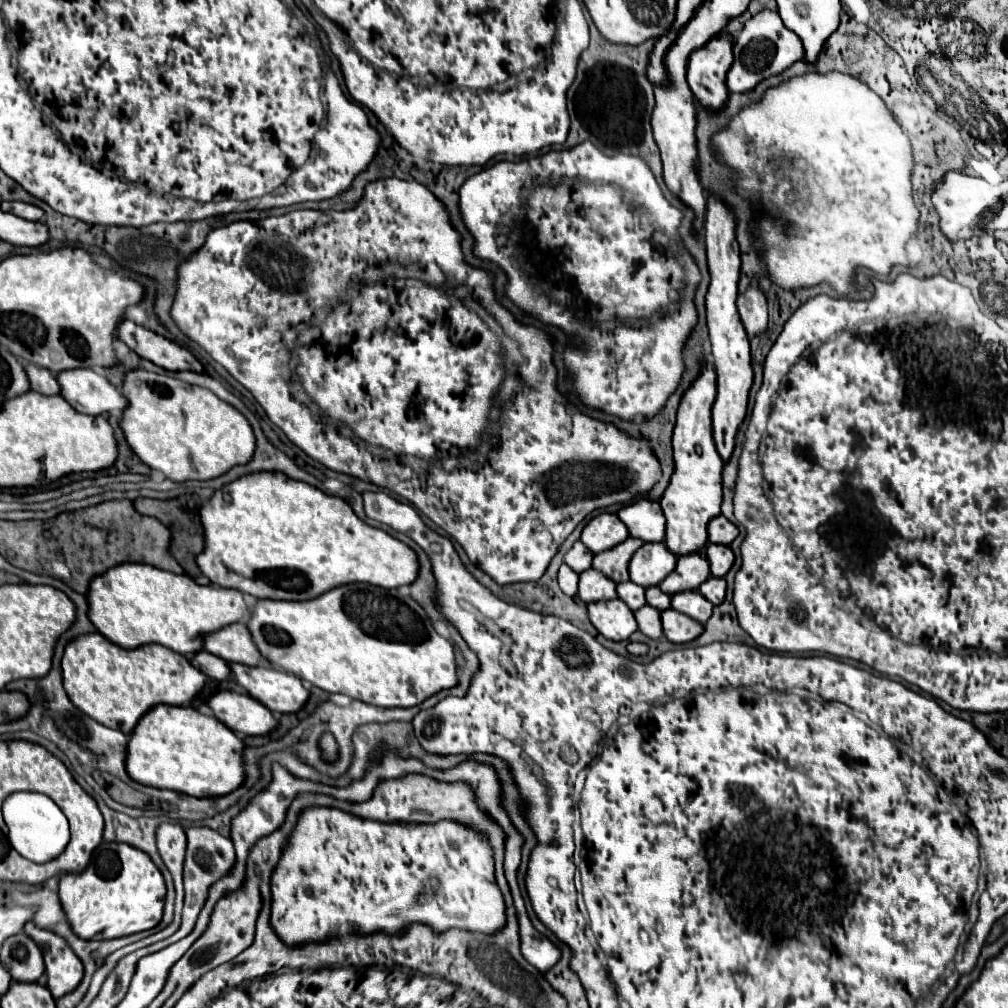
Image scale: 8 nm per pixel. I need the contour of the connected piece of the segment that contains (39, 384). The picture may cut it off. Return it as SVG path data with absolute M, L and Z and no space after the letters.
M27 364L25 372L29 376L31 390L35 390L39 394L59 394L59 384L57 384L53 372L49 372L41 366L35 366L35 364Z

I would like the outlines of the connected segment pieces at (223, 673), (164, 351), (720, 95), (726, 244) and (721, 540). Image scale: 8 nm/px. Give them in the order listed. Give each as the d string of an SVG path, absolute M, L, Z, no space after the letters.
M197 652L197 656L191 656L189 660L197 670L201 670L205 676L213 678L213 680L223 680L227 678L231 672L229 672L229 664L209 652Z
M123 320L119 324L117 338L123 340L141 358L151 360L153 364L157 364L165 370L203 372L203 366L195 360L195 356L191 352L187 352L185 348L177 346L175 342L171 342L131 320Z
M727 32L717 34L709 44L693 52L687 66L687 82L695 98L711 108L719 110L727 100L725 76L733 64L733 36Z
M709 198L705 214L705 246L711 284L707 290L707 326L711 340L711 354L715 358L717 372L717 398L713 404L713 438L717 452L723 460L729 460L735 434L747 412L747 398L753 384L753 368L749 354L749 338L737 312L737 282L739 282L739 246L735 240L735 218L719 200Z
M715 516L709 522L707 534L709 534L709 542L713 542L713 544L725 544L727 546L727 544L731 544L737 538L739 530L725 516Z

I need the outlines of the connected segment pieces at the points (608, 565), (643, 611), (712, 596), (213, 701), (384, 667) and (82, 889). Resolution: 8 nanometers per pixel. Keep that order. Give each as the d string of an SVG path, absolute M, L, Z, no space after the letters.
M627 538L625 542L617 544L615 548L595 554L593 556L593 568L603 572L605 576L609 576L609 580L613 580L615 584L627 582L629 580L629 572L627 572L629 560L641 546L643 546L643 540Z
M643 606L635 612L635 618L637 618L637 624L639 624L639 630L651 638L651 640L659 640L663 636L663 630L661 630L661 616L659 616L659 610L651 608L651 606Z
M709 578L705 584L701 584L699 592L711 602L711 604L721 604L725 598L725 580L723 578Z
M221 690L207 700L215 718L227 724L233 732L243 732L247 736L263 736L275 730L277 720L261 702L249 694L237 694L231 690Z
M345 584L345 586L337 586L313 600L305 600L305 602L293 602L293 600L257 600L251 618L247 620L247 628L249 634L257 646L257 650L261 652L261 656L265 660L269 660L275 666L281 666L285 672L295 674L297 678L325 690L325 692L339 692L339 694L347 694L355 700L373 704L373 706L381 706L381 702L417 702L421 704L425 698L437 694L439 690L445 688L453 688L457 684L457 674L455 674L455 654L453 654L453 646L449 640L441 638L435 628L431 626L427 614L423 612L423 608L411 600L403 590L399 588L381 588L381 586L371 586L371 584Z
M103 842L83 872L59 878L59 900L77 936L109 940L151 930L161 922L165 880L145 852L121 842Z

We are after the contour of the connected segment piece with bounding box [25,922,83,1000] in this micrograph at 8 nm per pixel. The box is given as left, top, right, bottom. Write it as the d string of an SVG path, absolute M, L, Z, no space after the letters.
M33 922L25 924L25 934L35 940L41 948L45 960L47 988L53 992L53 998L61 998L77 988L83 978L83 964L71 946L57 934L37 928Z

